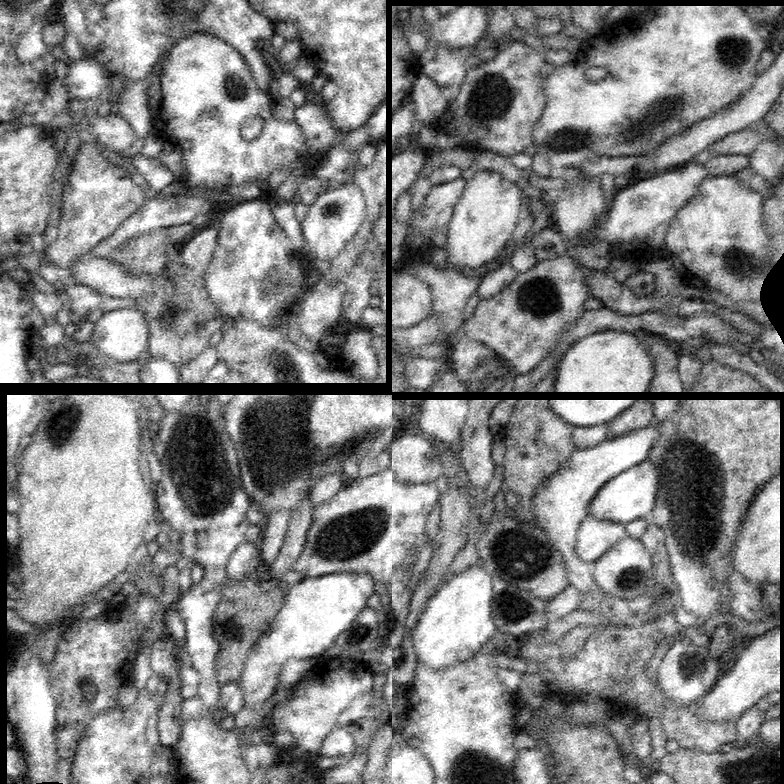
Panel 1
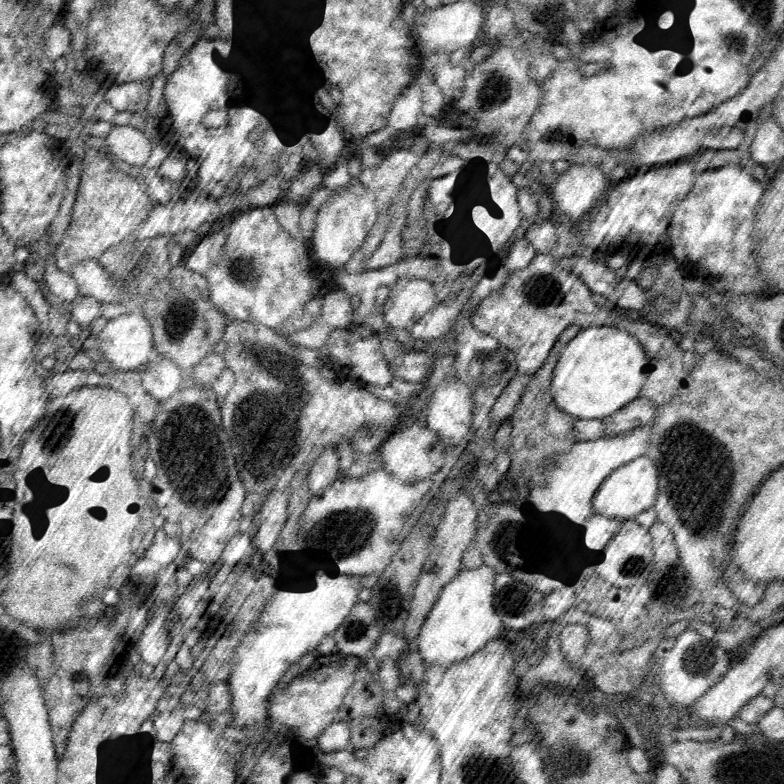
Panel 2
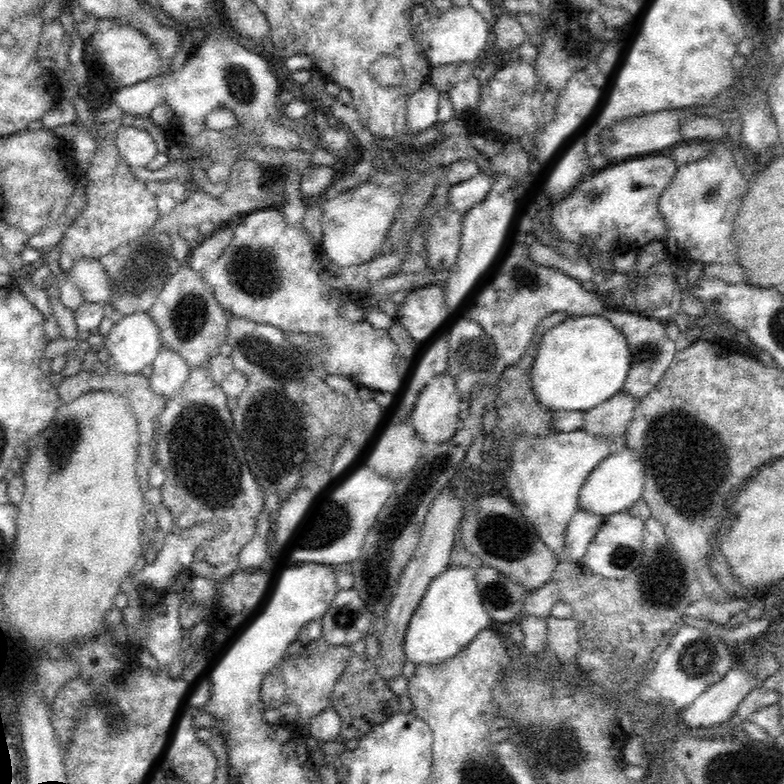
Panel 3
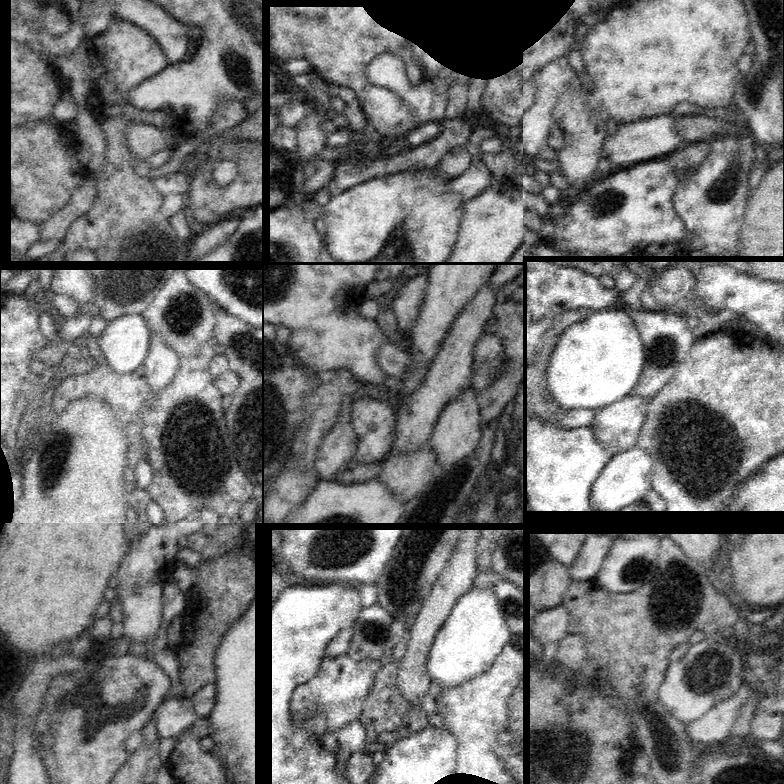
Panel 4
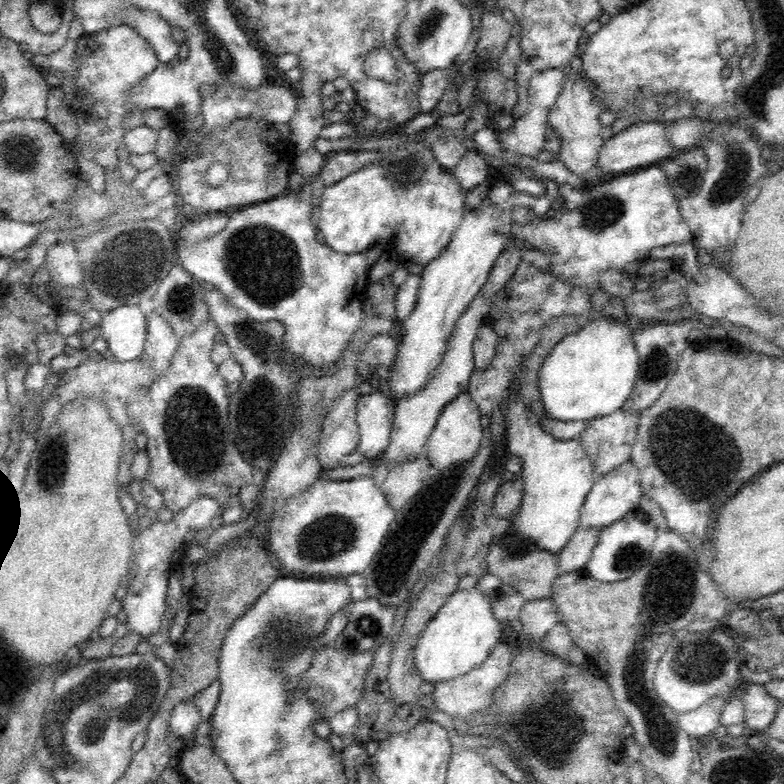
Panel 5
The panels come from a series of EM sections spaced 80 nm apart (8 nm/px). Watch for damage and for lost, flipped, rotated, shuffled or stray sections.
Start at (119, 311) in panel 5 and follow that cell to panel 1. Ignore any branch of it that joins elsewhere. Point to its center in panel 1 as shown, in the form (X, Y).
(122, 334)

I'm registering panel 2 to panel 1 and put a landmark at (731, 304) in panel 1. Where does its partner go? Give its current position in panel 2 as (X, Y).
(731, 299)

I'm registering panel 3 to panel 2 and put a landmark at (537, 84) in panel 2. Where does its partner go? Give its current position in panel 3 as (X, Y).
(552, 94)

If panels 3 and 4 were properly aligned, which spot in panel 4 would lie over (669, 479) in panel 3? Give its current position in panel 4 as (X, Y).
(682, 473)

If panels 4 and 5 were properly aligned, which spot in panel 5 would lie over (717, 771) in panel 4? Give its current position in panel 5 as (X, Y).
(711, 760)

